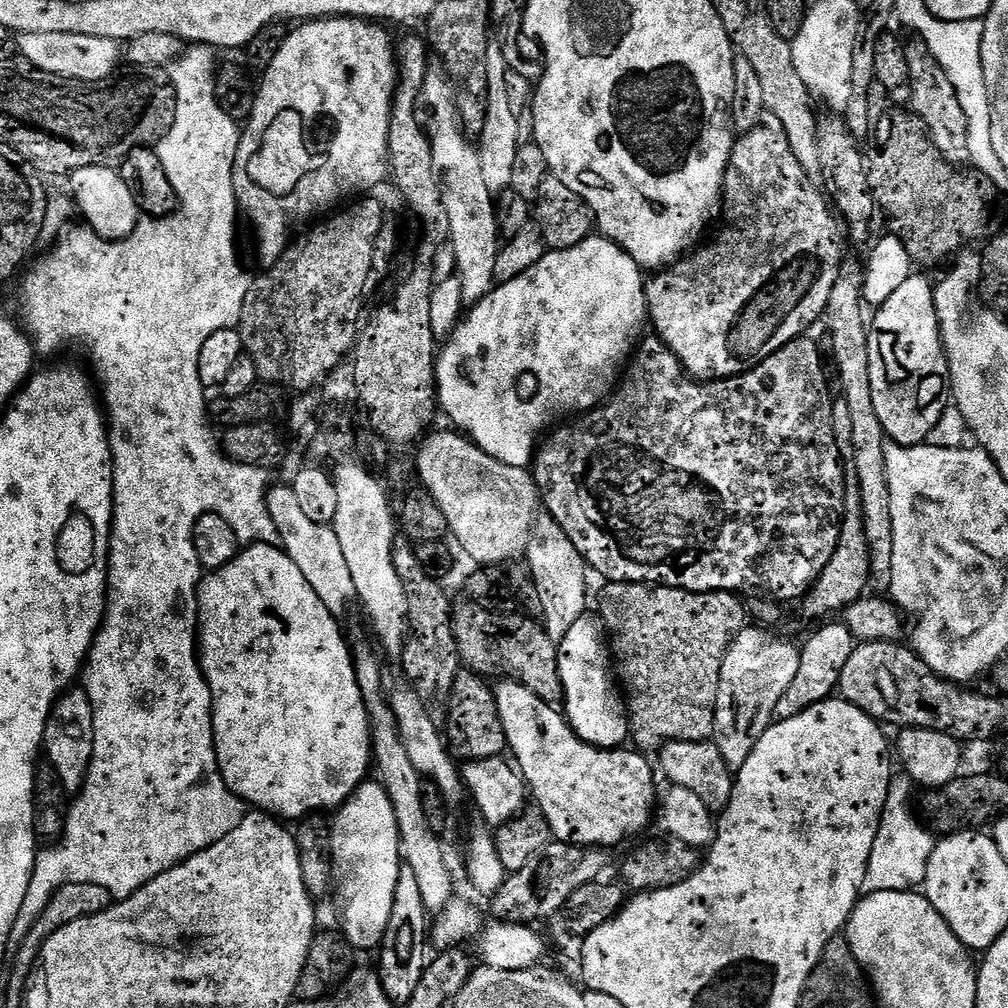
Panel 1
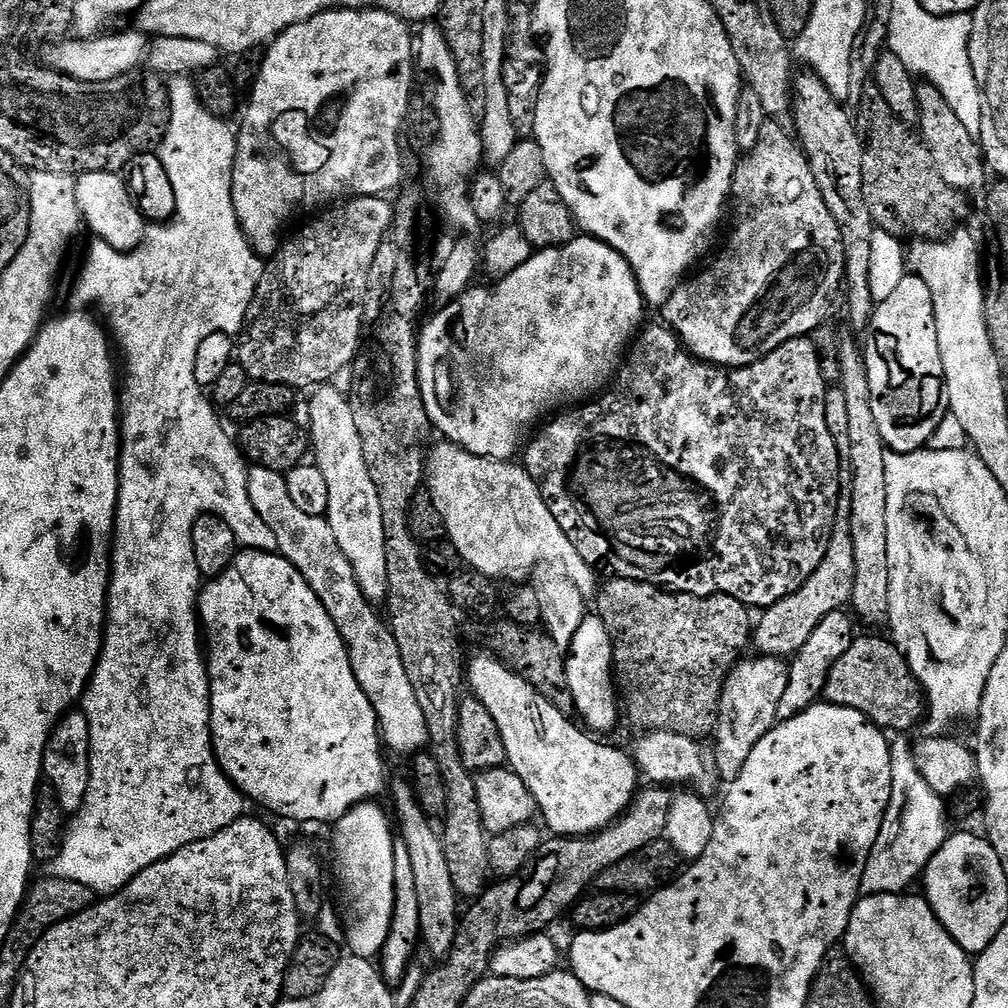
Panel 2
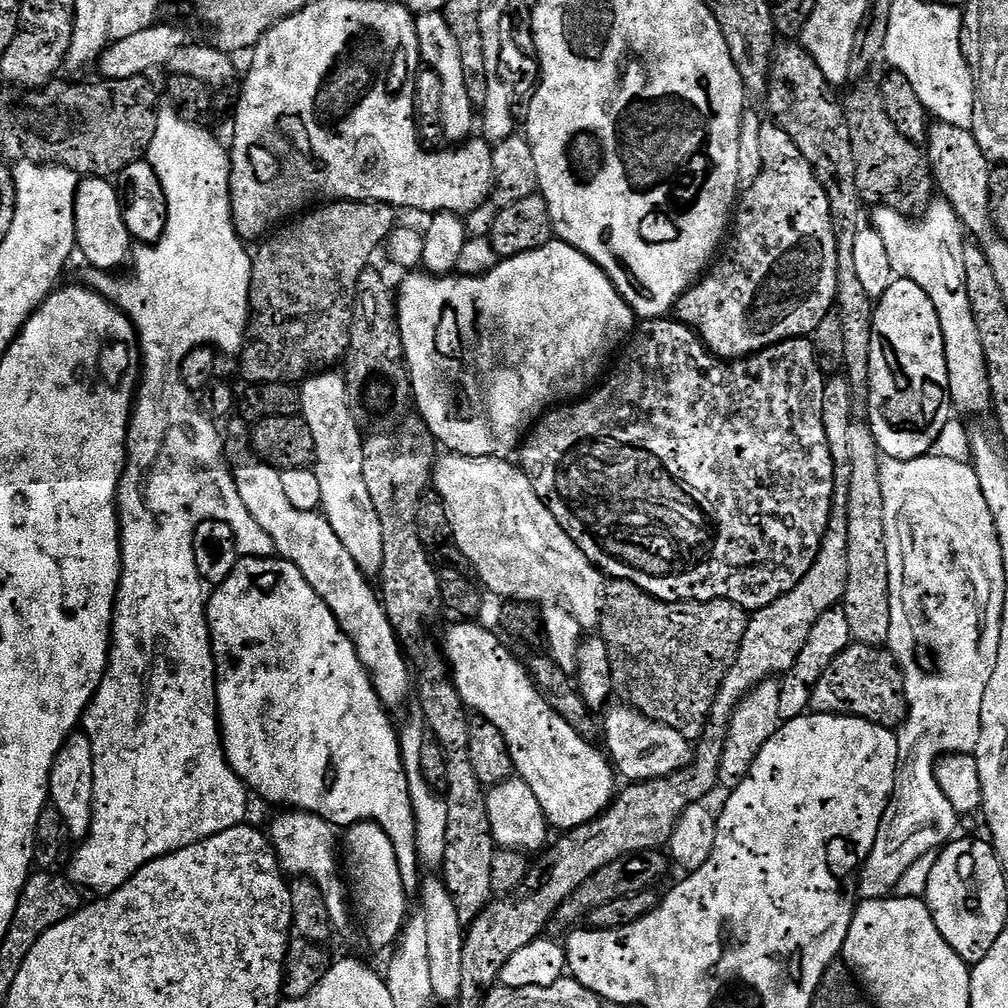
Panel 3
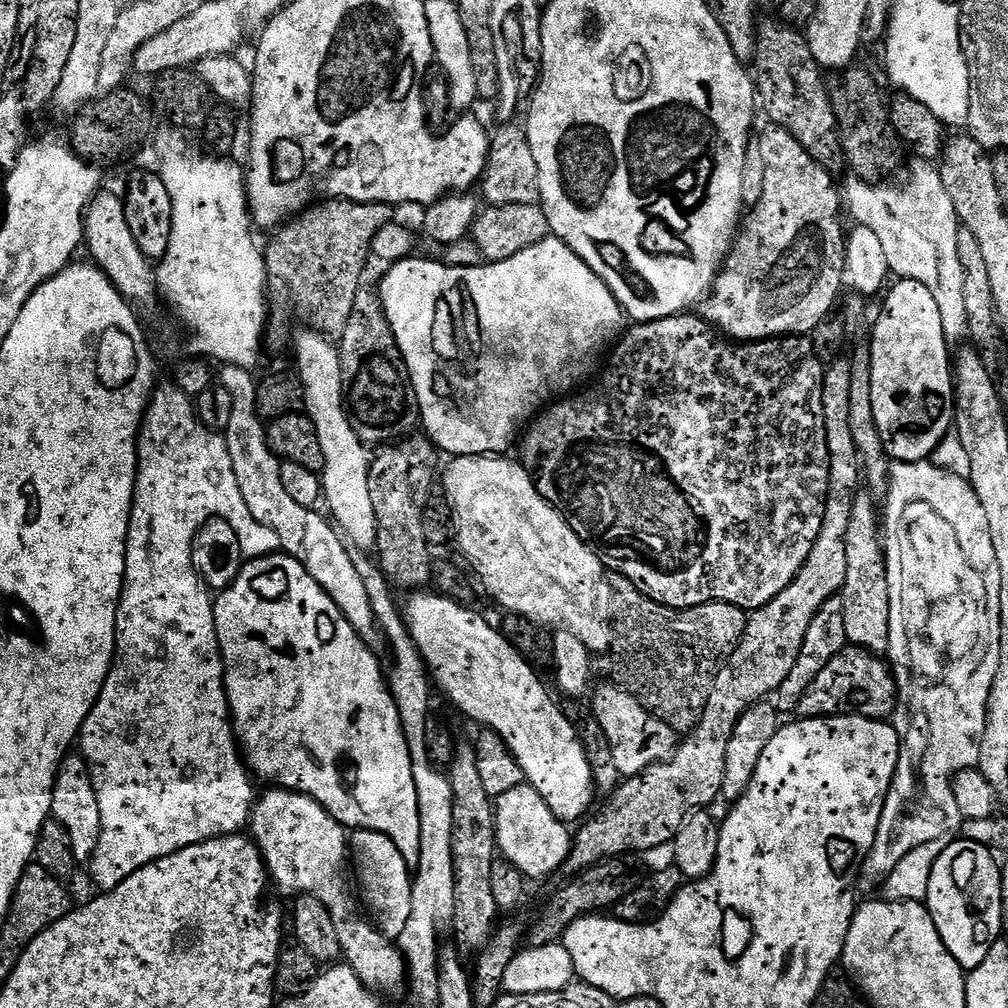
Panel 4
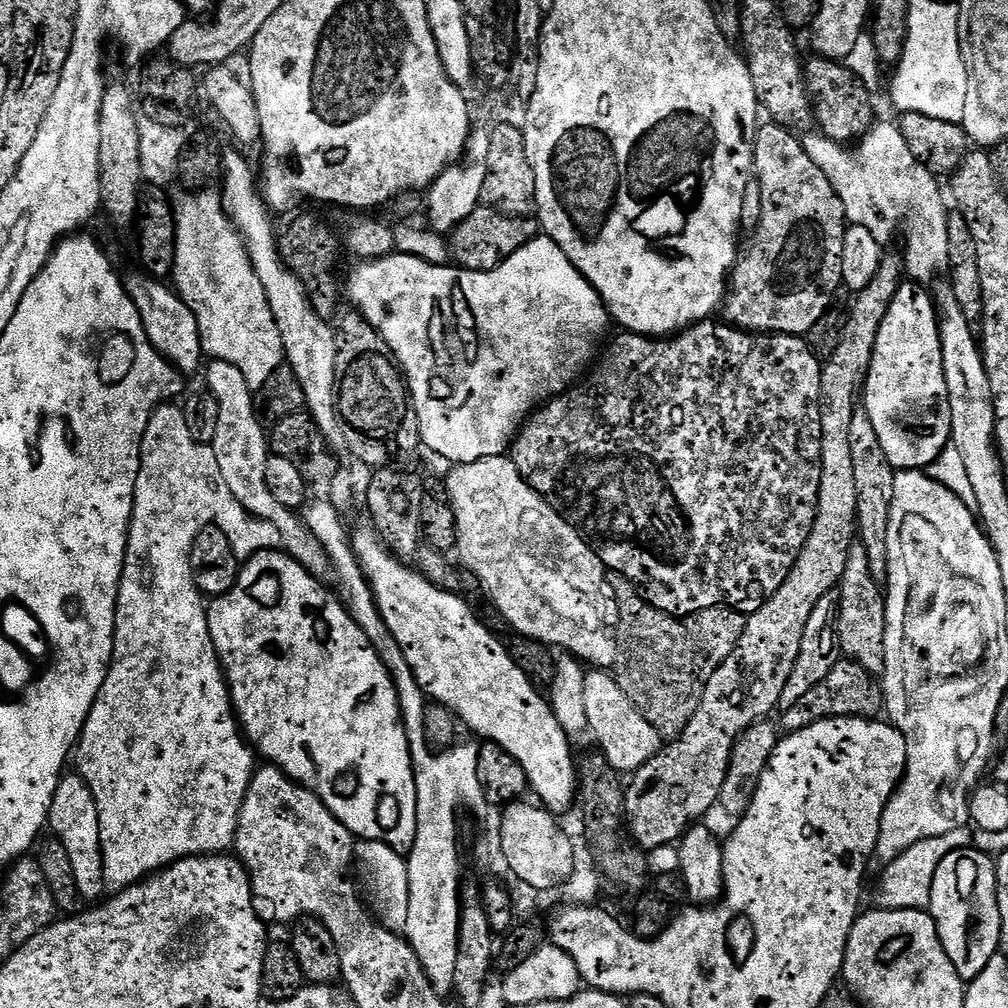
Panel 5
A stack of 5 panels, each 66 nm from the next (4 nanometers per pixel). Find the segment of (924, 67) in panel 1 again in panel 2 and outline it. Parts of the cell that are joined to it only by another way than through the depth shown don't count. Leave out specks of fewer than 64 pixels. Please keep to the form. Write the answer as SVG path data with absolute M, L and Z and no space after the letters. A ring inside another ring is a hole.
M921 83L916 89L916 101L920 107L918 135L930 150L934 166L938 174L942 174L942 182L949 184L955 192L965 194L971 194L975 188L982 187L986 165L977 137L972 136L970 130L966 130L962 118L958 118L958 114L950 110L946 98L942 98L942 94L934 85Z

